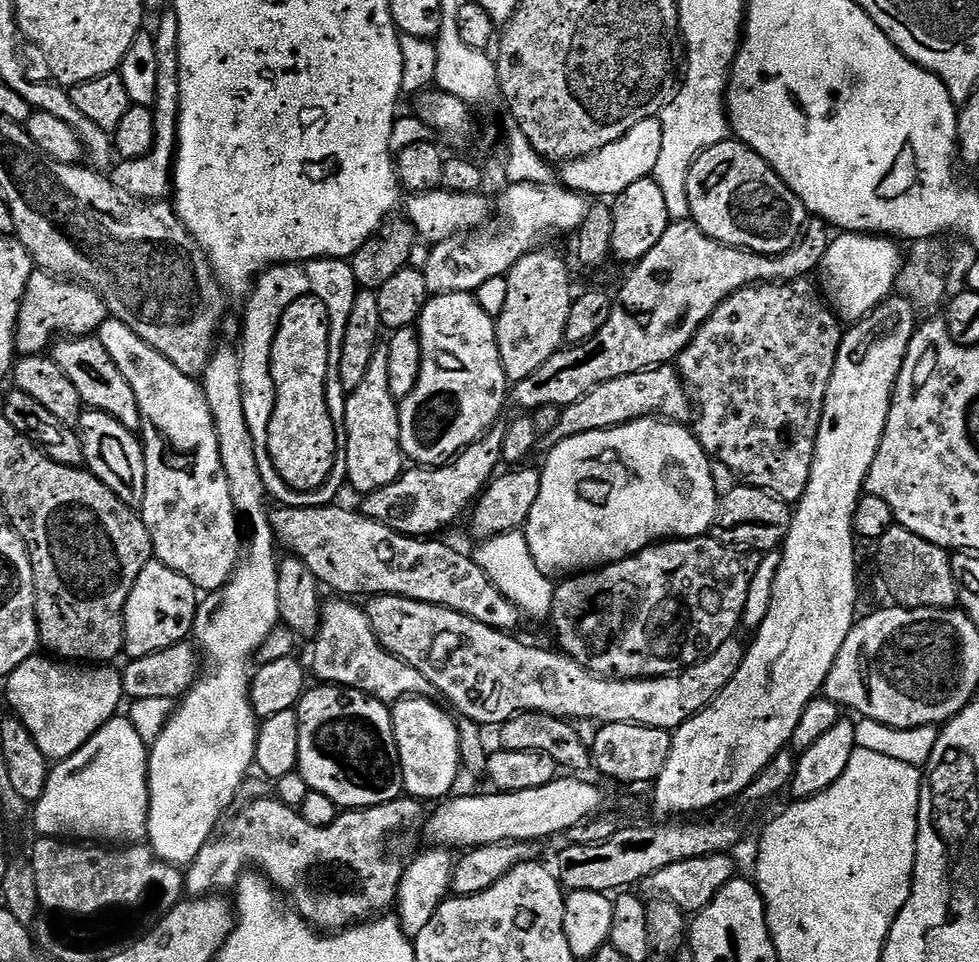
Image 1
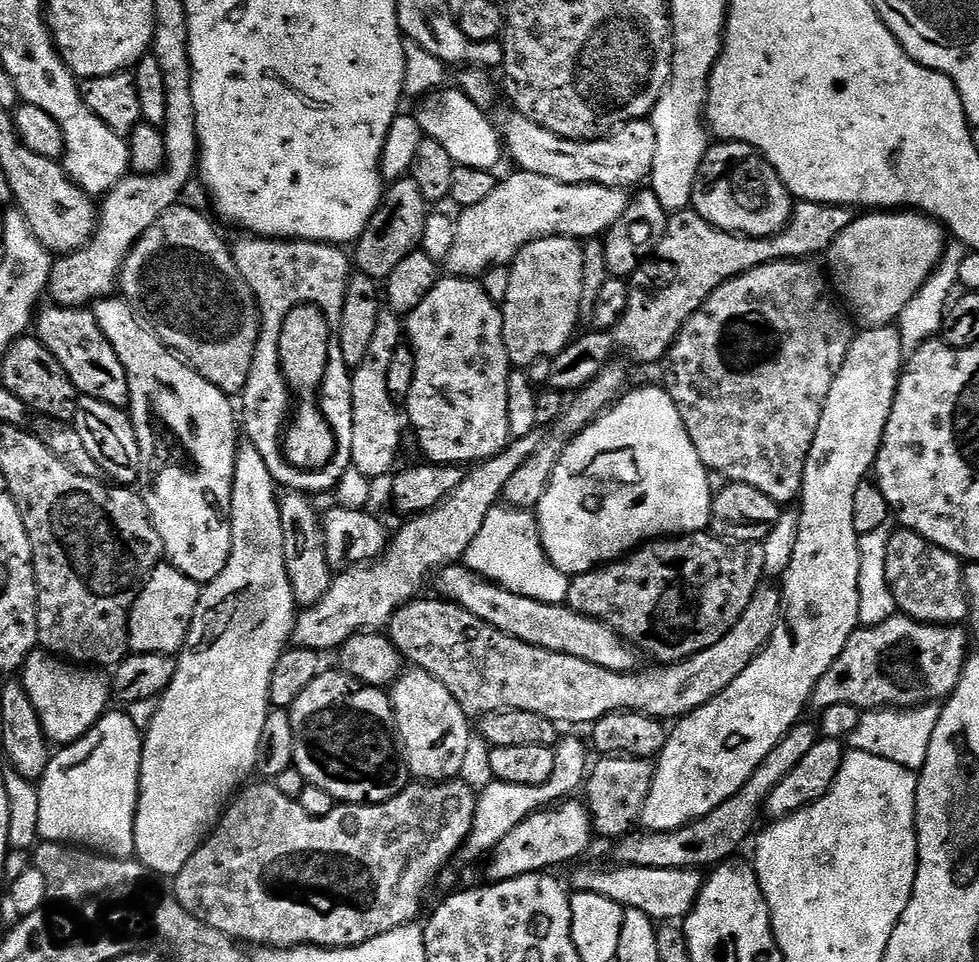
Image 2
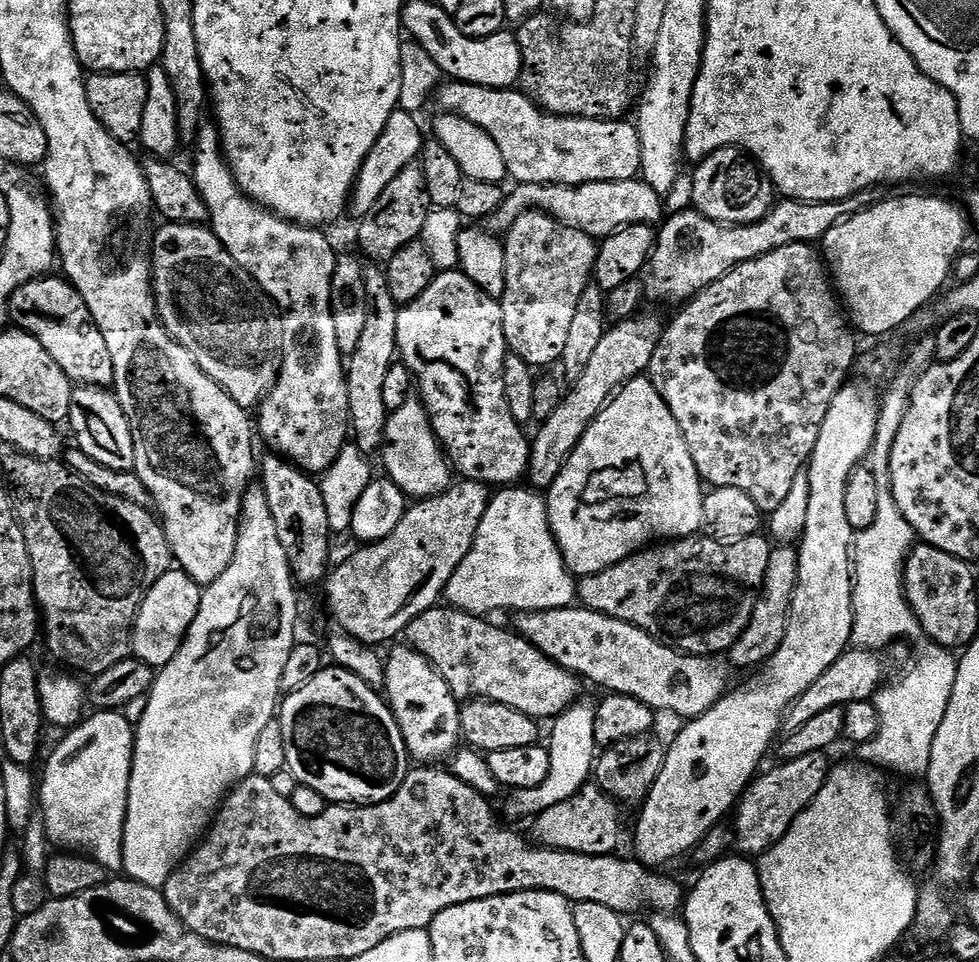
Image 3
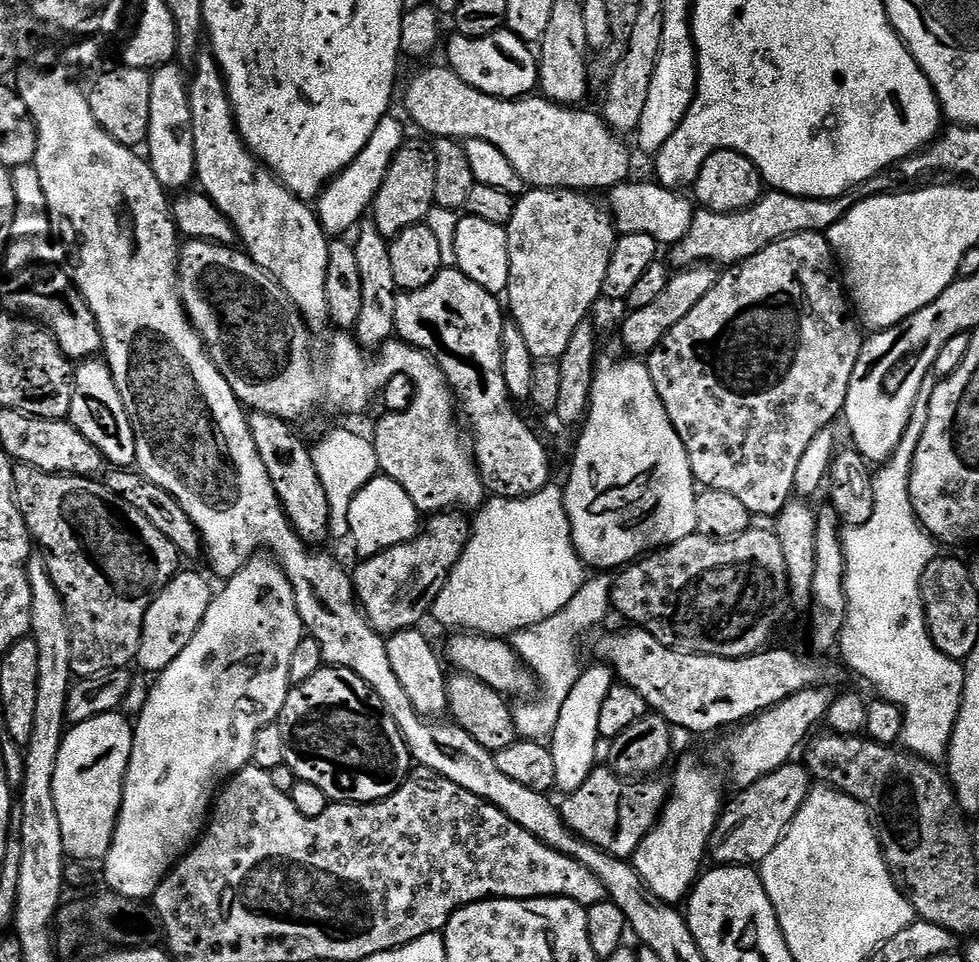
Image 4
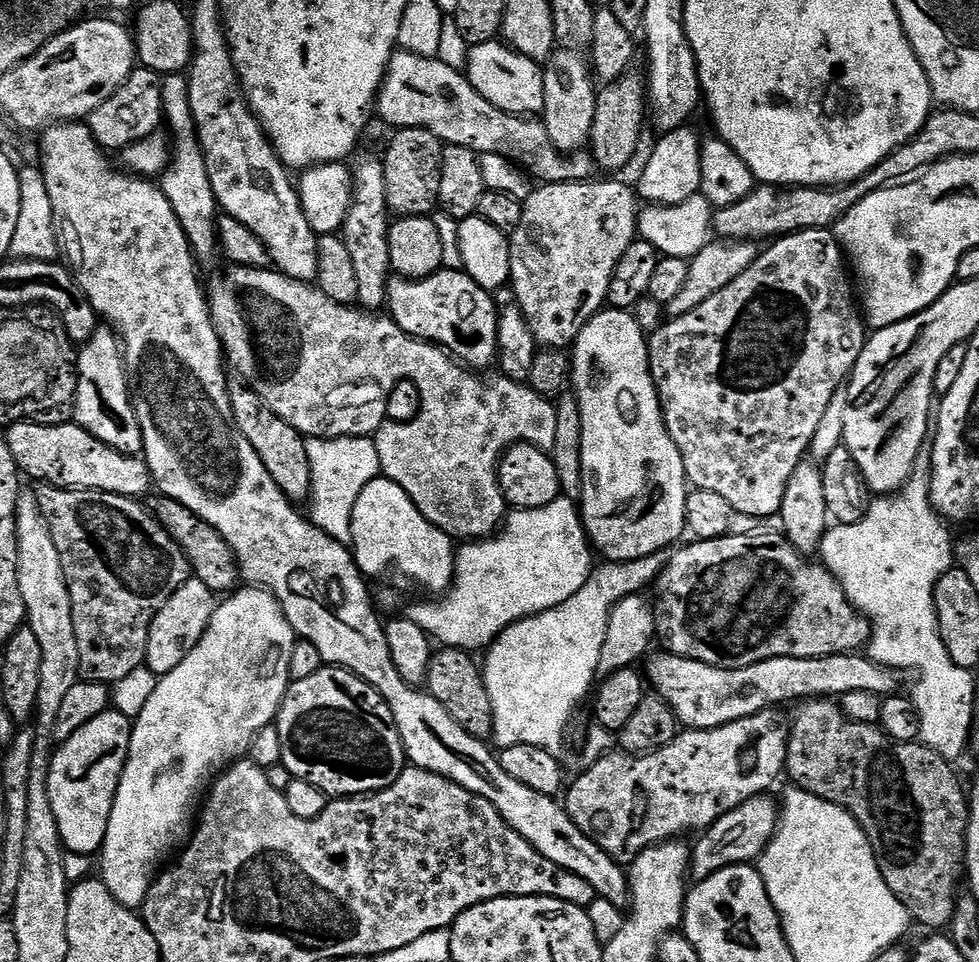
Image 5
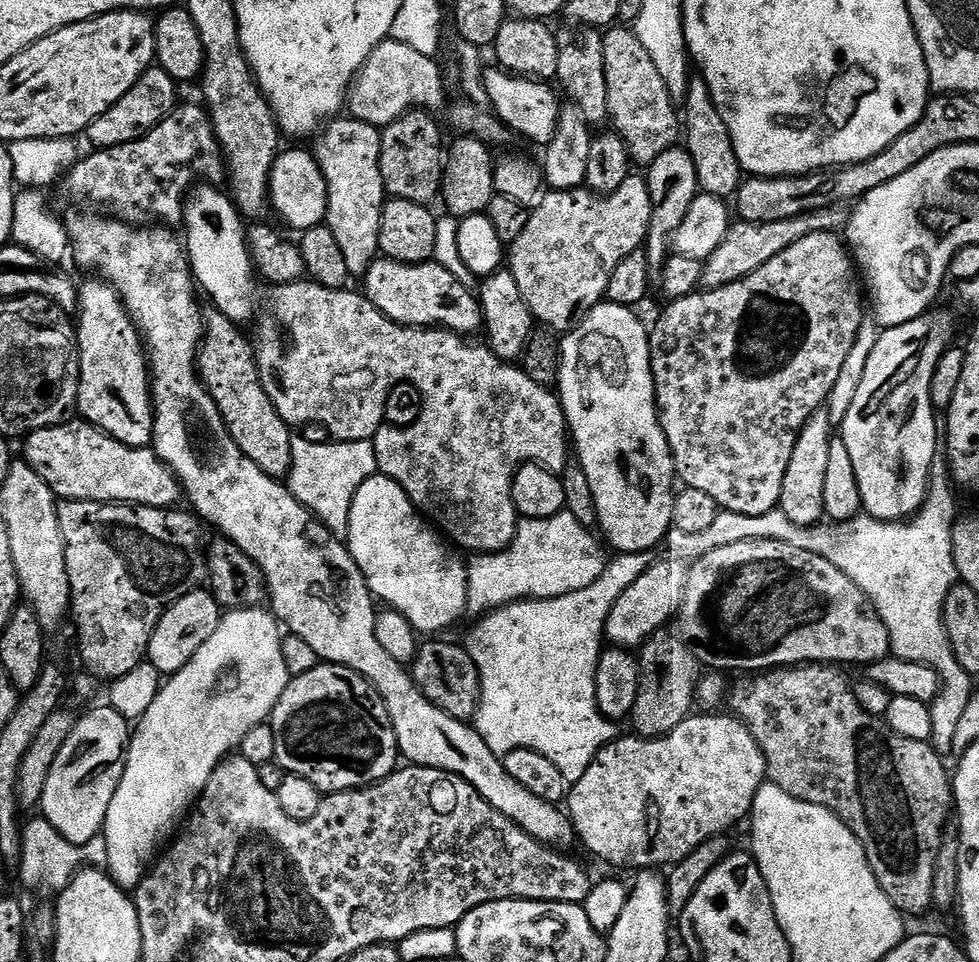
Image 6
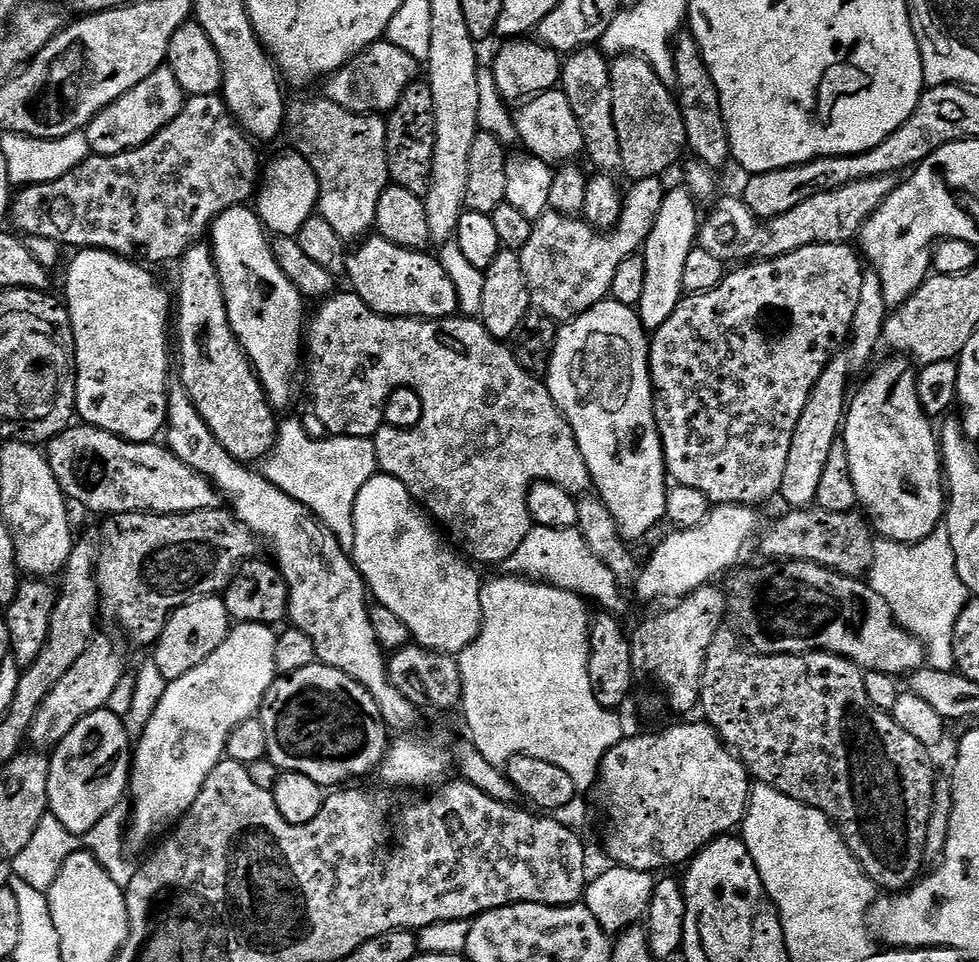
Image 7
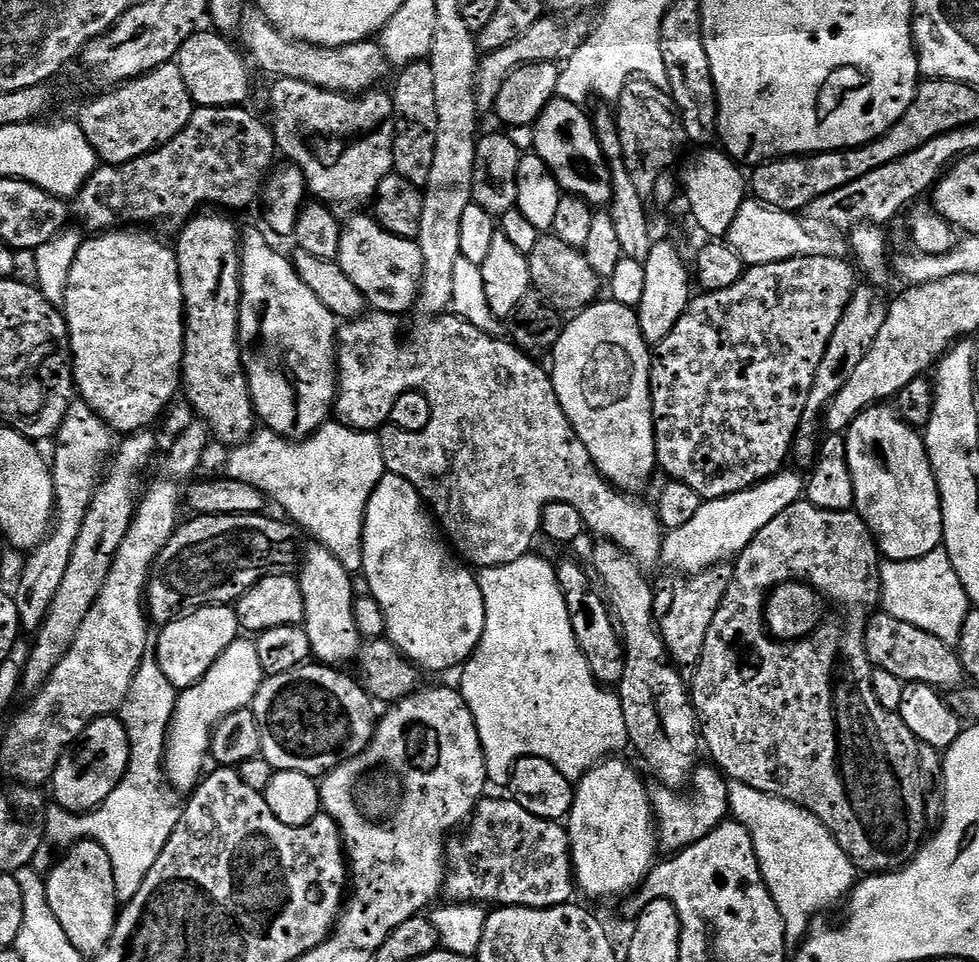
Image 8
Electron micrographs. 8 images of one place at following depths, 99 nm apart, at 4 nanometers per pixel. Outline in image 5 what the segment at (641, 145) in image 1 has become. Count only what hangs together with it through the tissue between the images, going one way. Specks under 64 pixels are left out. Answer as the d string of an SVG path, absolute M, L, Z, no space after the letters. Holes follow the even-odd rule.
M403 50L393 52L374 108L389 124L389 129L425 128L444 144L466 146L477 154L498 154L519 166L529 177L545 184L586 180L594 172L587 151L561 154L550 142L550 134L539 119L498 110L498 106L486 102L486 98L474 90L461 69L459 72L451 68L444 58L419 56Z

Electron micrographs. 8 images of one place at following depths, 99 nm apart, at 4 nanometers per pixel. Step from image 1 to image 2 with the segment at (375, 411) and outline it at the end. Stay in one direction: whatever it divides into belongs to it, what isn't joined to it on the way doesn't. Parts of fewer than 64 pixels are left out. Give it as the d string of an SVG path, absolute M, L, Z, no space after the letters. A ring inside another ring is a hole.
M391 310L381 311L378 318L378 326L374 329L374 338L370 341L370 350L366 353L366 358L362 358L362 366L358 366L352 372L352 410L354 416L354 442L351 467L357 468L363 476L369 480L379 481L379 476L384 476L396 464L396 459L400 456L400 439L406 432L406 424L402 419L402 412L398 409L397 401L392 399L386 386L386 374L390 371L390 358L394 349L402 344L402 320Z

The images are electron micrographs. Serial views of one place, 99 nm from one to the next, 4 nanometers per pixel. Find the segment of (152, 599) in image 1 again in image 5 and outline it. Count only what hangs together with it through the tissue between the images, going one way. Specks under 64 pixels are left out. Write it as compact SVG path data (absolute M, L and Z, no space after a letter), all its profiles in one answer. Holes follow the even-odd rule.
M189 578L185 584L178 586L178 590L168 599L166 606L158 610L150 626L148 645L144 655L144 664L157 678L174 670L174 666L178 666L178 662L182 662L182 658L186 658L186 654L190 654L190 650L198 646L202 634L206 634L208 624L216 612L217 603L217 597L205 584L198 582L195 578Z

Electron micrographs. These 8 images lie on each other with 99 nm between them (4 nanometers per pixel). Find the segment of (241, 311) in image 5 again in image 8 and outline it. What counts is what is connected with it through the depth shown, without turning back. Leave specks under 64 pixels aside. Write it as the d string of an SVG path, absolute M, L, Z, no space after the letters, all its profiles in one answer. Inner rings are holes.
M369 311L367 314L360 316L357 320L349 320L341 323L338 328L338 383L337 396L334 401L334 412L337 421L346 425L350 429L356 429L359 432L378 432L380 445L382 446L382 456L385 469L396 477L402 477L410 482L423 497L425 503L430 505L431 511L438 517L439 527L443 535L450 541L451 547L469 565L477 569L493 568L494 566L506 566L510 562L518 562L518 558L529 555L533 551L532 543L535 542L536 536L541 535L540 523L544 517L546 506L551 504L569 504L582 514L585 529L589 533L593 532L593 537L601 540L608 540L611 544L616 544L623 552L629 552L641 566L648 564L660 564L662 557L660 551L664 545L666 535L665 529L661 528L660 520L656 516L655 507L648 504L644 498L637 498L635 495L620 491L619 488L610 484L598 466L592 463L590 450L582 446L582 438L574 430L570 418L566 418L566 410L558 402L558 394L552 385L552 377L547 367L539 368L537 361L533 357L521 352L515 344L500 336L492 336L489 332L478 330L478 326L470 326L461 316L455 314L441 314L435 318L429 319L425 328L420 328L413 334L409 340L400 340L400 320L399 315L390 312ZM505 340L505 341L504 341ZM404 392L420 392L430 402L431 418L430 423L422 431L399 430L397 427L388 424L391 421L394 404L392 398L401 396ZM385 424L385 429L380 428ZM388 424L388 425L387 425ZM436 512L437 513L436 513ZM440 515L440 516L439 516Z

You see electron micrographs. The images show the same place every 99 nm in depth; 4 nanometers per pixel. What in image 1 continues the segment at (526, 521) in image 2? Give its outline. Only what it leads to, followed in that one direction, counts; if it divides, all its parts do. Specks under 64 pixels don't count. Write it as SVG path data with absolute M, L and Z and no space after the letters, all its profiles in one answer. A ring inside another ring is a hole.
M523 531L504 532L475 546L476 564L486 570L490 582L494 582L494 586L498 586L498 590L502 590L502 594L506 594L506 598L510 598L510 602L514 602L525 617L533 616L544 621L551 617L556 590L553 581L548 581L551 580L549 573L538 570L538 562L534 562L534 554L530 554Z

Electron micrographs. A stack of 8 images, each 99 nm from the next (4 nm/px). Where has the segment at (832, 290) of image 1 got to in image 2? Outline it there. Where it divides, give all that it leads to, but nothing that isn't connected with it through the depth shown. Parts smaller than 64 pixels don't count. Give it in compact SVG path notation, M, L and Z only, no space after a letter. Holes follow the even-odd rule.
M876 210L861 215L850 226L846 226L842 234L838 234L826 253L827 271L830 276L832 271L831 279L834 284L836 279L836 284L844 295L846 308L848 303L847 311L853 317L856 315L868 328L883 328L891 325L902 314L906 302L910 302L910 298L914 298L914 294L922 290L926 278L930 278L940 255L944 253L945 243L945 229L935 220L915 210Z

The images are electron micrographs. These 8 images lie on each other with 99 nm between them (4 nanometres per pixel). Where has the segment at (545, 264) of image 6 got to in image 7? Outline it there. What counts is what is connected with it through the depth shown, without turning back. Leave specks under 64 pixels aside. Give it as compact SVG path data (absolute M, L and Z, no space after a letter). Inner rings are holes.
M653 178L651 180L638 180L631 185L632 189L627 189L624 198L624 209L620 221L612 228L610 232L601 232L588 225L587 220L577 218L575 216L563 216L551 210L544 213L544 215L537 218L532 226L532 233L530 234L530 242L526 242L526 246L520 251L520 261L522 262L522 271L526 274L526 286L530 286L530 298L532 299L532 307L537 308L539 312L545 312L548 317L557 322L567 322L569 320L576 320L586 310L590 310L596 304L601 304L602 301L609 299L612 291L612 283L614 282L614 273L618 270L618 266L622 266L622 262L626 258L637 255L643 249L646 238L650 234L650 230L654 230L654 222L658 218L658 210L662 210L662 202L664 201L664 193L666 191L665 181L660 178Z

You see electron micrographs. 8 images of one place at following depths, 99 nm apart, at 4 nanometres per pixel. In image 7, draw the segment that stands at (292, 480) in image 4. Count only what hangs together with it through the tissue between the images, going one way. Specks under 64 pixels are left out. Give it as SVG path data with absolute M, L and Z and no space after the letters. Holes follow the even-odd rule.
M207 243L195 244L188 248L186 254L178 261L180 267L180 300L178 296L178 313L175 315L174 332L180 338L179 383L190 394L198 414L210 426L214 438L222 447L241 462L263 461L276 447L278 431L277 413L268 400L260 380L256 377L252 363L244 352L244 347L236 340L234 330L230 326L230 318L226 314L226 298L222 290L220 274L216 269L216 259L212 257L212 249Z

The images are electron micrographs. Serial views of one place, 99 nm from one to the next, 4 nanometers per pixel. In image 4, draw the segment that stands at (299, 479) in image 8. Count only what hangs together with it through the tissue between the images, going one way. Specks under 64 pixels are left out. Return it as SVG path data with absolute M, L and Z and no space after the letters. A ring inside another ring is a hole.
M340 428L314 444L312 457L318 478L322 478L322 490L326 490L326 502L330 502L328 531L333 537L347 537L350 502L354 502L357 494L381 471L373 441L367 435L359 436L356 432Z

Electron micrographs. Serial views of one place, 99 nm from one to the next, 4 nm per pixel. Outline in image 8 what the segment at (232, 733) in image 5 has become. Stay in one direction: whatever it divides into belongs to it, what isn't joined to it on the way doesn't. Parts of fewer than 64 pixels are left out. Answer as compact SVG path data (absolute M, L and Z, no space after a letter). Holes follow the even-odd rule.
M237 638L197 684L177 695L176 709L168 724L167 747L164 749L166 779L177 793L191 793L200 783L206 772L204 763L210 760L212 732L216 724L234 714L234 710L249 707L266 679L260 651L251 639L244 639L248 638Z

